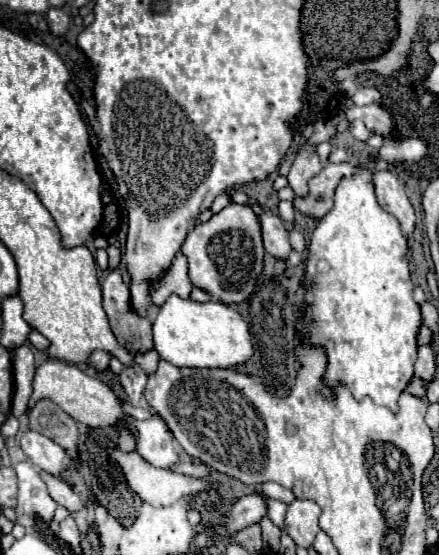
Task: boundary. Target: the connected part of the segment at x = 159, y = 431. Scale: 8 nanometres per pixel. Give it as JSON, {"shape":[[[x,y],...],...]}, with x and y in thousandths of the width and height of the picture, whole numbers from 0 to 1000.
{"shape":[[[346,748],[328,759],[305,759],[314,777],[314,820],[328,823],[346,841],[383,845],[401,838],[405,816],[396,809],[396,784],[364,748]]]}

